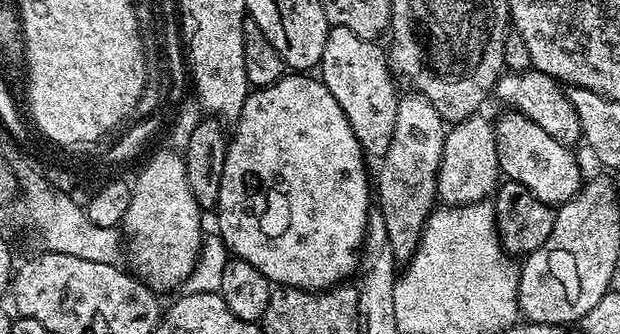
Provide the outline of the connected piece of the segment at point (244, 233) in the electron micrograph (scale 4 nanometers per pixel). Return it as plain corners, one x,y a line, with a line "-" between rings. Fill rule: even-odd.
288,72
285,73
283,78
279,78
274,84
269,86
261,86
253,89
249,93
248,99
242,104
242,112
240,117
235,119
234,127
236,131
231,131
230,141
228,144
228,151
226,152
226,160
222,164
222,188
218,188
218,204
214,211
214,217
216,217
216,226
218,229
218,237
222,239
225,246
228,248
229,255
246,260
246,264
254,264
254,268
258,268
258,272
262,272
262,276
266,276
268,281
276,286
293,286
299,290
328,290
332,286
339,286
347,283
348,278
357,273
360,264
360,248
364,245
364,230
368,227
368,211
370,209
370,203
368,203
368,194
370,198
370,174
364,171
364,162
366,163
366,155
364,149
358,144
358,140
354,136
354,132
350,128
350,124
346,120
346,116
342,112
342,108
338,108
338,100
334,100
334,96
330,96
330,92
324,86
324,83
320,81
319,77
309,76
304,72

